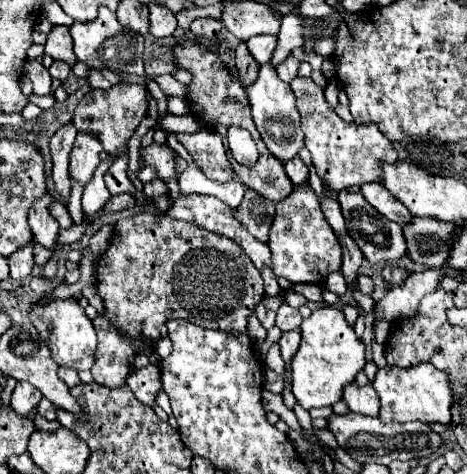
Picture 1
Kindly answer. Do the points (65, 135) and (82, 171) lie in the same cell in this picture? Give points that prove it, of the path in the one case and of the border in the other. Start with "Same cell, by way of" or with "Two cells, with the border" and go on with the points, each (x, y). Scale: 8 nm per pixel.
Two cells, with the border (70, 179), (68, 174), (70, 154), (78, 132)

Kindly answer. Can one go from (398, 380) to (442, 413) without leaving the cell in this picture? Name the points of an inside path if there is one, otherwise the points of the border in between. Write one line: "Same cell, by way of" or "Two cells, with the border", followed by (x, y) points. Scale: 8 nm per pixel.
Same cell, by way of (416, 402)

